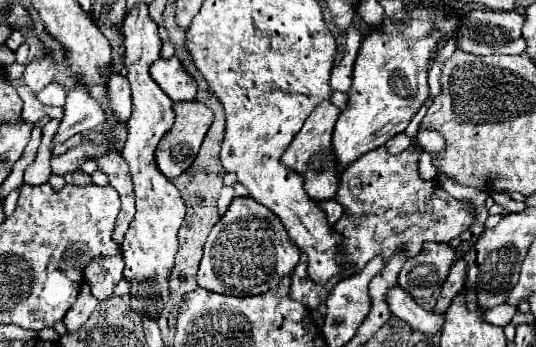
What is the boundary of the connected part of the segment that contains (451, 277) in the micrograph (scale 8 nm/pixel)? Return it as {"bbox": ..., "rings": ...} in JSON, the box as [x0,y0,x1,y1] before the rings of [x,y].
{"bbox":[432,260,466,314],"rings":[[[458,260],[458,264],[454,264],[452,270],[450,270],[450,274],[448,274],[448,278],[446,278],[446,282],[442,286],[440,298],[436,300],[436,306],[432,308],[432,312],[444,314],[446,308],[450,306],[452,298],[464,290],[464,280],[466,280],[466,262]]]}

